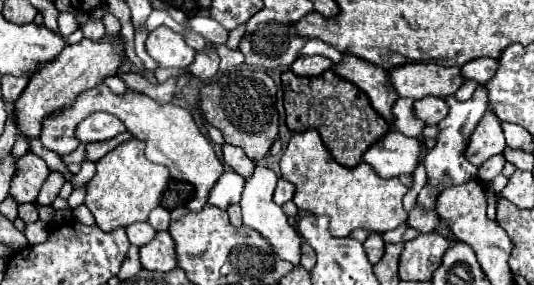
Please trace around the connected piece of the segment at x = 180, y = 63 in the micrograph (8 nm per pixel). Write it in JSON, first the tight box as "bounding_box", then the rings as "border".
{"bounding_box":[146,27,196,69],"border":[[[158,27],[146,39],[146,51],[158,61],[160,67],[184,69],[194,61],[196,51],[186,45],[180,33],[174,33],[168,27]]]}

